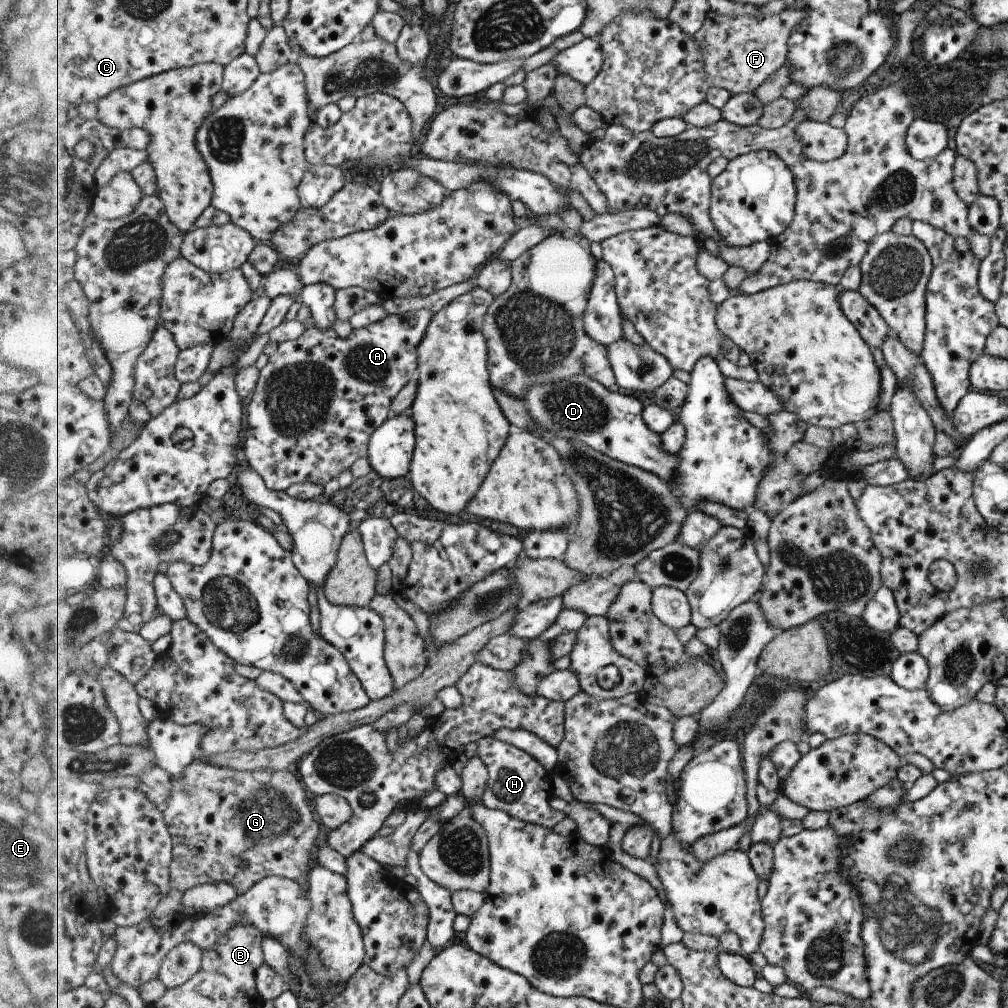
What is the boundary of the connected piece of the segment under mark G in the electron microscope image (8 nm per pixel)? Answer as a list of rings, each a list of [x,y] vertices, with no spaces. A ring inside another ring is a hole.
[[[197,758],[190,764],[181,778],[173,777],[172,783],[172,794],[168,800],[168,805],[163,810],[166,823],[170,826],[171,834],[174,835],[174,861],[170,870],[171,889],[185,893],[197,885],[227,881],[235,885],[238,894],[242,895],[263,878],[271,875],[291,880],[299,880],[301,876],[305,876],[305,872],[309,870],[309,862],[311,862],[311,848],[317,842],[317,818],[315,818],[315,814],[311,814],[311,804],[307,802],[307,790],[303,788],[301,780],[293,774],[293,768],[278,771],[259,767],[254,771],[238,771],[227,767],[216,767],[214,764],[207,763],[206,760],[203,761],[202,758]]]

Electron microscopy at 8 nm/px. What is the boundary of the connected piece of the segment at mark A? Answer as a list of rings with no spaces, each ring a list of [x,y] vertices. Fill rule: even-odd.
[[[418,309],[407,311],[401,315],[390,314],[382,321],[372,323],[366,327],[355,329],[349,338],[341,338],[334,329],[321,329],[317,326],[307,327],[303,336],[295,340],[285,341],[278,345],[276,351],[269,357],[268,363],[260,370],[260,379],[252,395],[252,401],[248,405],[247,426],[245,427],[244,452],[248,464],[257,471],[266,485],[274,491],[284,491],[302,482],[321,483],[326,485],[329,481],[339,479],[341,474],[352,466],[360,458],[368,456],[370,440],[374,437],[378,428],[391,417],[390,406],[394,398],[411,382],[418,374],[418,348],[426,337],[434,314],[431,310]]]

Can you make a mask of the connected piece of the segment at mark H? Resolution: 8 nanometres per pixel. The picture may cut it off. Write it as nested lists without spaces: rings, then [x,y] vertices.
[[[485,737],[477,742],[477,754],[488,766],[490,777],[487,783],[482,802],[491,810],[501,809],[511,816],[524,821],[555,828],[568,814],[556,811],[550,803],[553,797],[552,775],[550,770],[543,766],[527,751],[521,750],[512,744],[500,741],[495,737]]]

